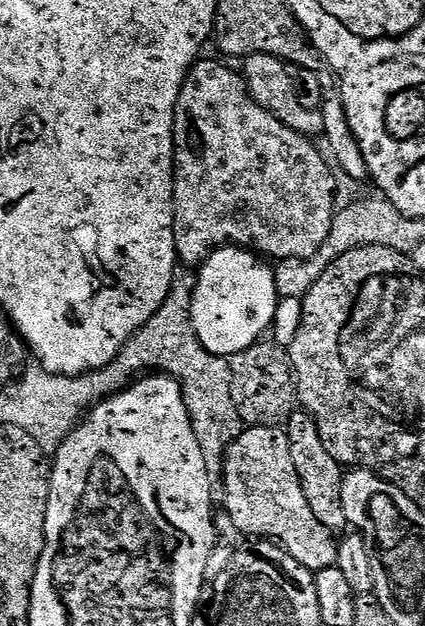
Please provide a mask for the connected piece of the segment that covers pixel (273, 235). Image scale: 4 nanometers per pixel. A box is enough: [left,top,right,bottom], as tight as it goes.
[174,59,336,267]

